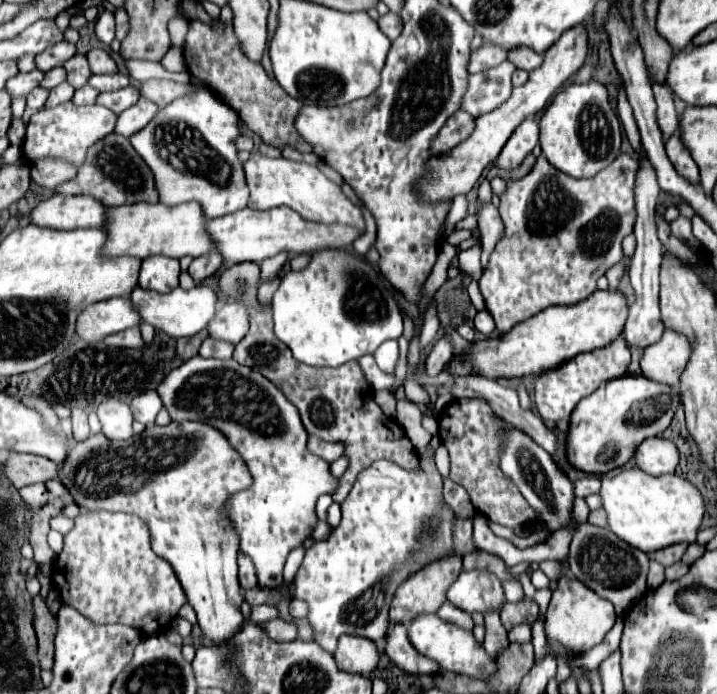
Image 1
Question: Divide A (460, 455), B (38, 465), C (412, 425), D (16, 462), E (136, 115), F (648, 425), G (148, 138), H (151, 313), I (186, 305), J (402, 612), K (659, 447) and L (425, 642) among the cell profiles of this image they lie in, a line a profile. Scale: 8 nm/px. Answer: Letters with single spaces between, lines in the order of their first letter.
A
B D
C
E
F
G
H I
J
K
L

